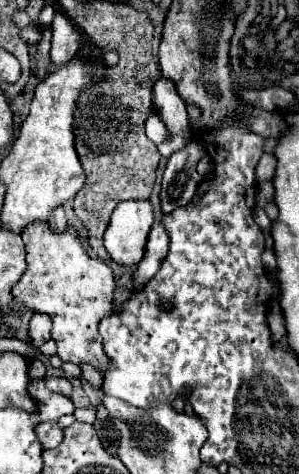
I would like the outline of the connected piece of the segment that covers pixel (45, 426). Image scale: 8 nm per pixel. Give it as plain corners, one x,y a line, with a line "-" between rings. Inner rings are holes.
48,421
38,423
34,431
36,431
36,437
38,437
38,441
40,441
40,445
44,449
56,447
62,441
62,435
64,435
64,431
60,429
60,425
56,421
52,421
52,423
48,423

